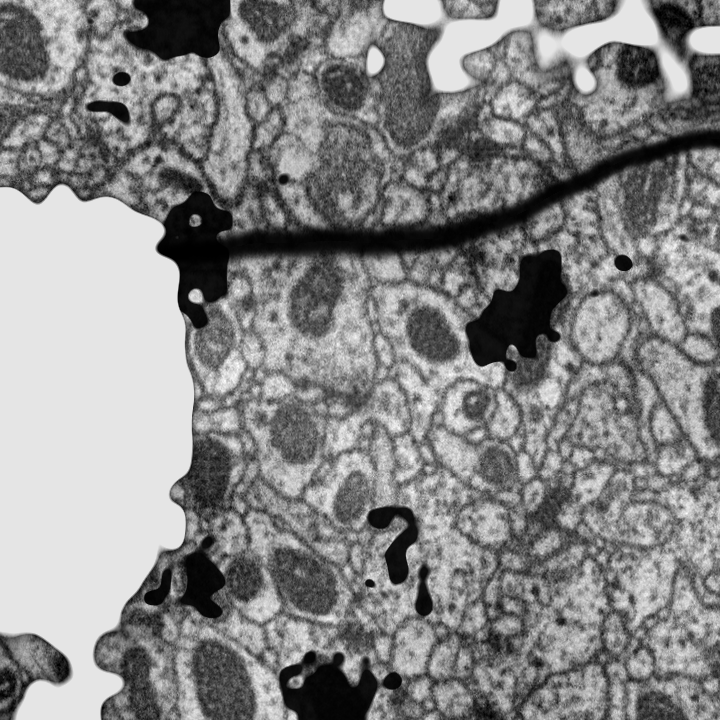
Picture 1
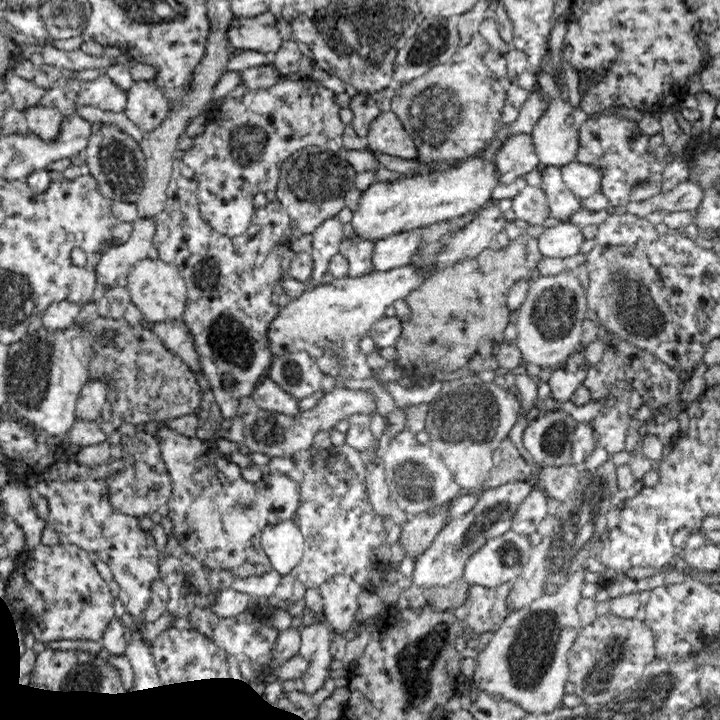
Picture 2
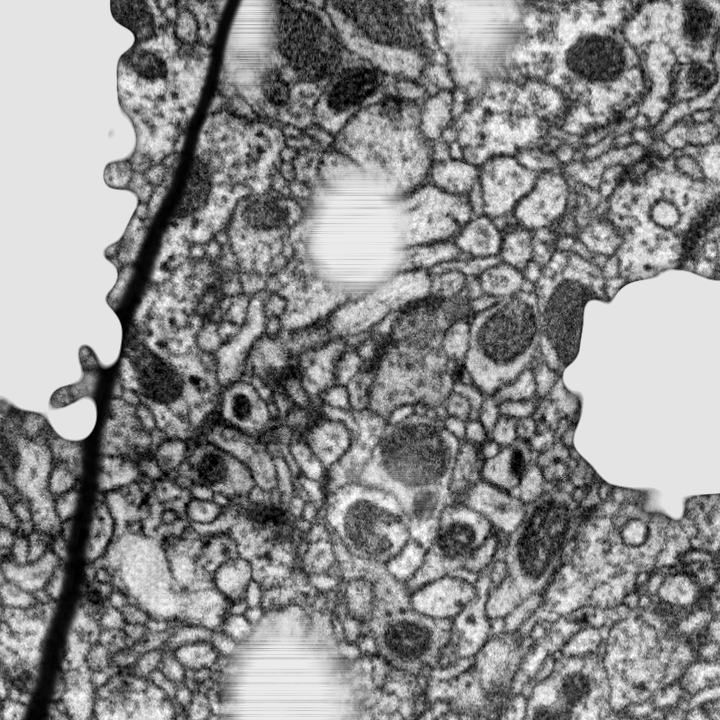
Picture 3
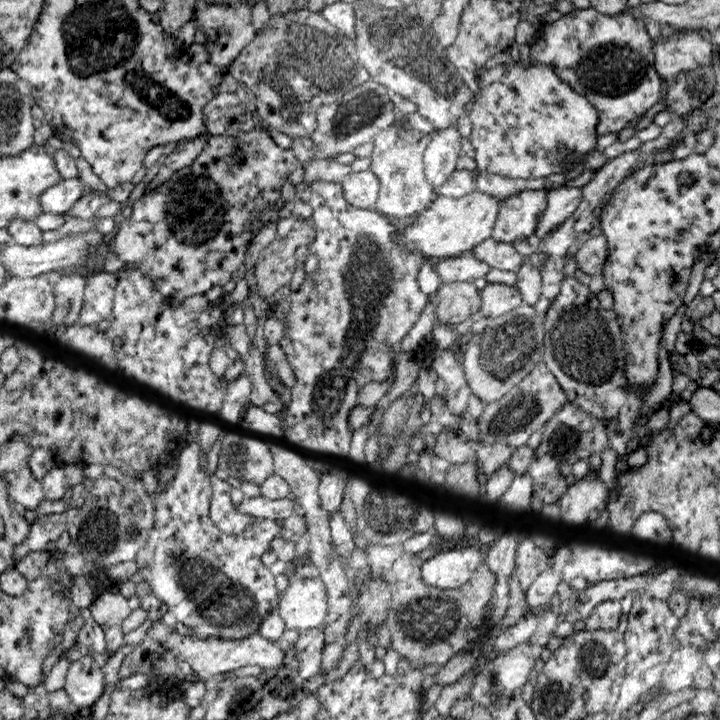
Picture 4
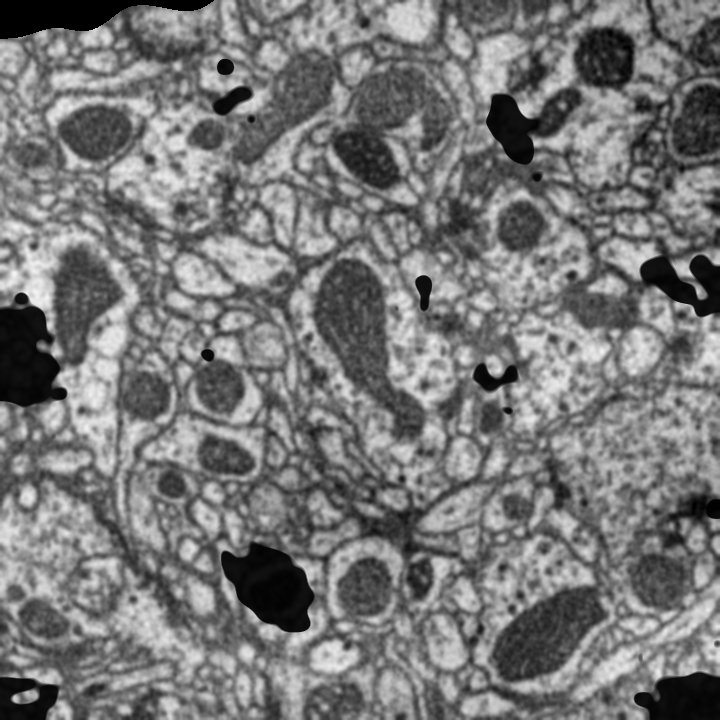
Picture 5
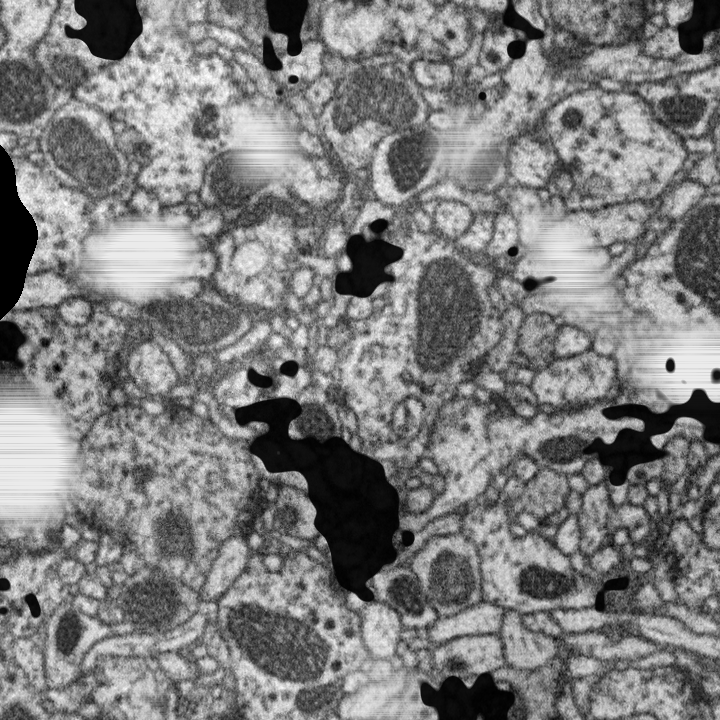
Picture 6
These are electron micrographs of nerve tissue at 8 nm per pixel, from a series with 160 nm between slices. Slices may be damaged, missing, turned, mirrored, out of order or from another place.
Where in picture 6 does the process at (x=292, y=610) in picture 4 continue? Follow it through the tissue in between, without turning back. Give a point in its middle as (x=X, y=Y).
(x=380, y=627)

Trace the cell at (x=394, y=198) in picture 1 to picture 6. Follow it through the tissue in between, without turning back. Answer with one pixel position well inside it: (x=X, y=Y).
(x=451, y=219)

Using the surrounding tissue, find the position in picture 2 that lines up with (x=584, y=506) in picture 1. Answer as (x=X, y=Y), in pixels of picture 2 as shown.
(x=174, y=469)

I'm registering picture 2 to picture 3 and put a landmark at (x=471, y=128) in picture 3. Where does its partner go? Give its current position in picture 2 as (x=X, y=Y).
(x=538, y=97)

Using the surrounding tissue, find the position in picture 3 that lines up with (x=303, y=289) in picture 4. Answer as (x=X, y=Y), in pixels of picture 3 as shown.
(x=298, y=267)

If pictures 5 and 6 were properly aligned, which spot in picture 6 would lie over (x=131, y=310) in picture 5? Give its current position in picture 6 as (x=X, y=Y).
(x=660, y=287)

